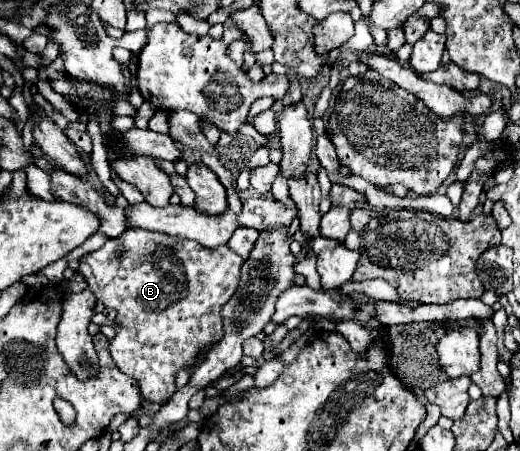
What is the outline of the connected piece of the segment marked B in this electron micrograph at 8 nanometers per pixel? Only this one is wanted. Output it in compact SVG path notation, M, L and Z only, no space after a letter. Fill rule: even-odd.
M136 228L126 230L120 238L110 238L104 248L80 258L78 272L86 278L88 288L96 294L96 300L100 300L106 308L114 308L118 312L114 324L116 335L110 341L112 360L124 374L136 380L144 400L164 404L166 396L172 396L176 392L176 372L194 362L204 346L220 342L220 338L224 336L222 306L238 288L242 262L242 256L238 256L226 244L218 246L216 250L208 250L198 242L186 238ZM108 258L112 258L112 272L108 264L108 274L104 278L98 278L98 274L94 274L94 264L106 262Z

